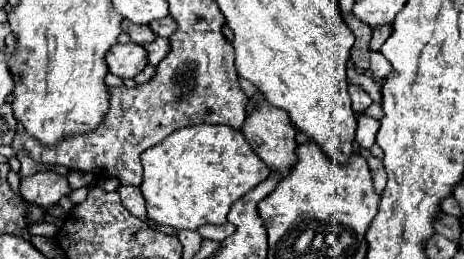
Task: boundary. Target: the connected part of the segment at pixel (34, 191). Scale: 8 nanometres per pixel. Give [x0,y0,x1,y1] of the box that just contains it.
[21,172,71,208]

